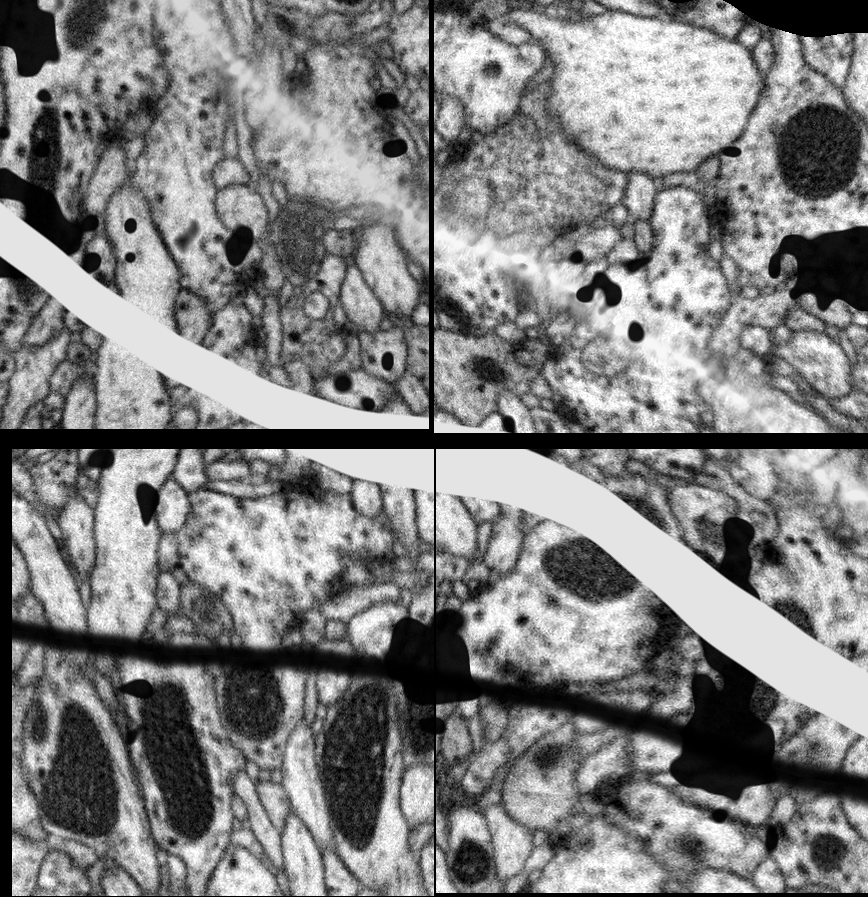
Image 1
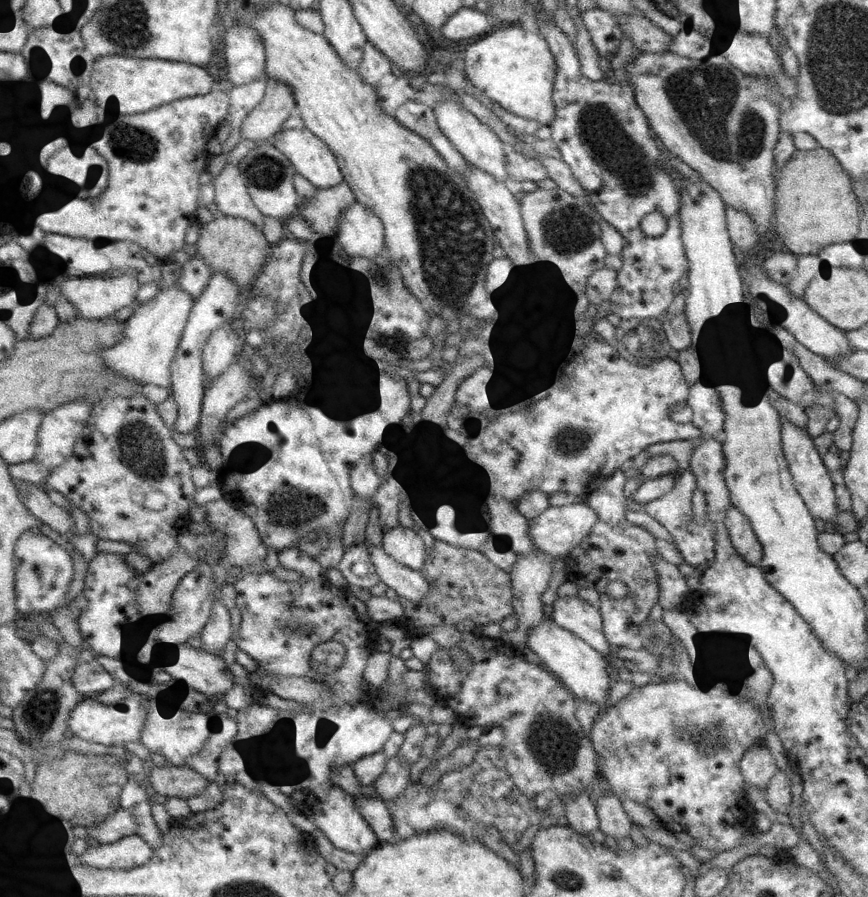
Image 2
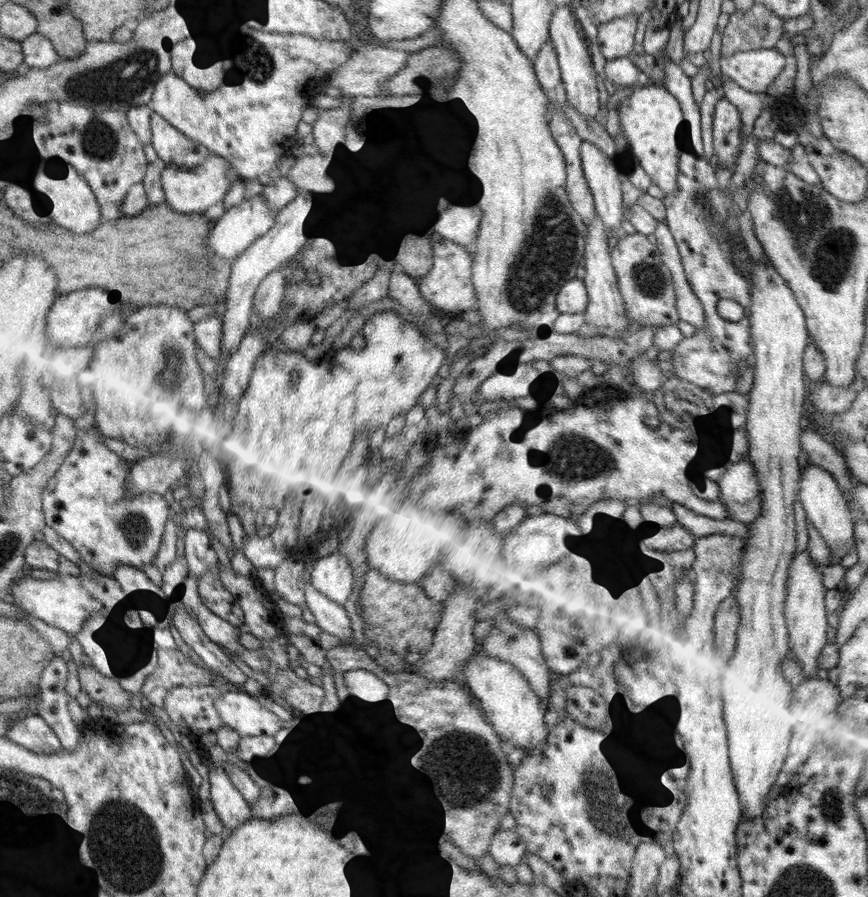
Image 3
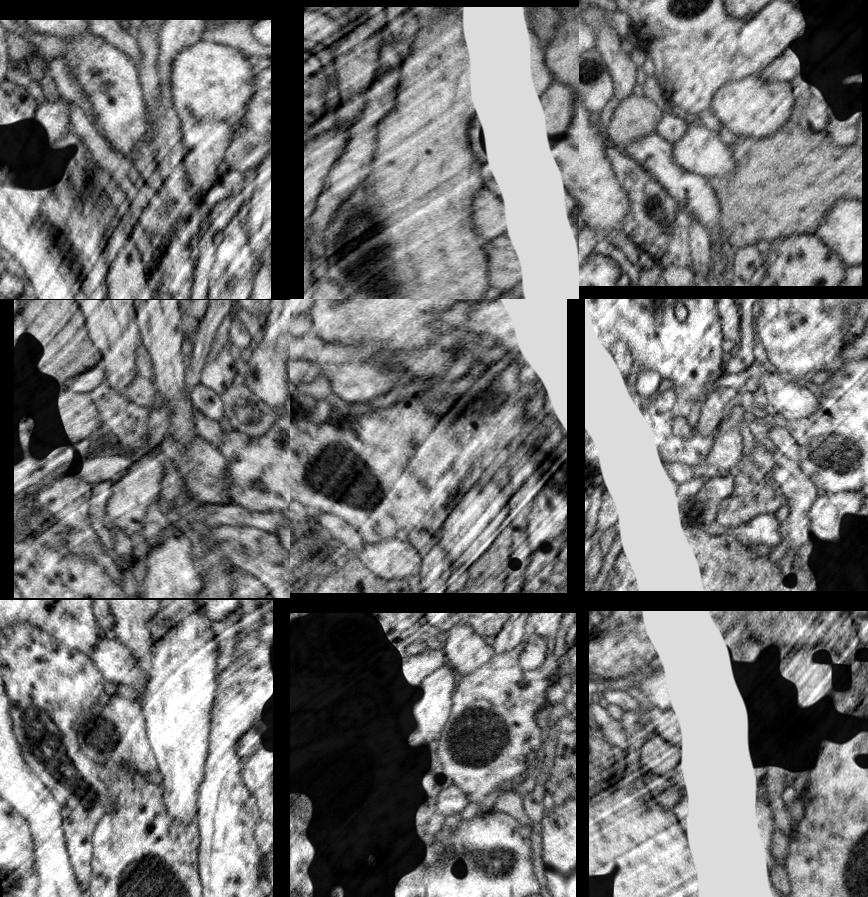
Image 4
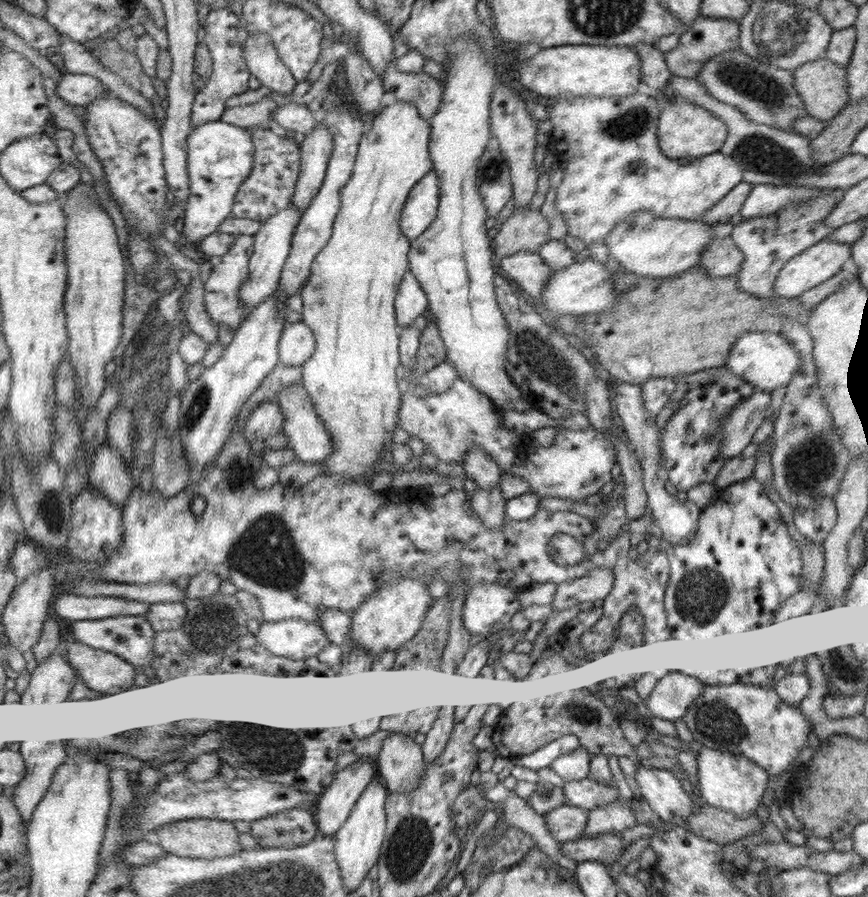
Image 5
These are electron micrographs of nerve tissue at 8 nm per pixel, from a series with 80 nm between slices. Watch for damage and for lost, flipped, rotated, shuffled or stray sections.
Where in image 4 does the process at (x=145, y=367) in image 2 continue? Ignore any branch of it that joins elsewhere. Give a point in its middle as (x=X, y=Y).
(x=697, y=150)

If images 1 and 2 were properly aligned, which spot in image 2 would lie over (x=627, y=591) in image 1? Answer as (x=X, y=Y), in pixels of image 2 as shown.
(x=259, y=501)

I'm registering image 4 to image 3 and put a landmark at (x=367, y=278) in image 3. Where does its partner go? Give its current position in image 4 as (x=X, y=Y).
(x=616, y=225)

